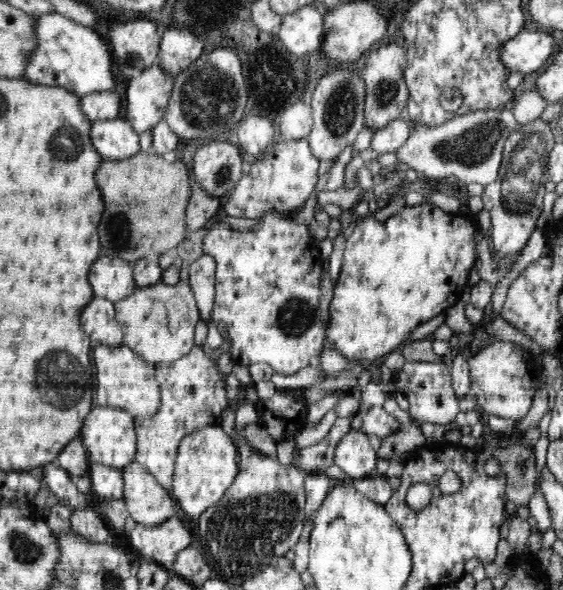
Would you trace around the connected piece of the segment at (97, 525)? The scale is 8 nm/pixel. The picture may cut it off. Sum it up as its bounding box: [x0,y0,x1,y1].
[70,507,114,543]

